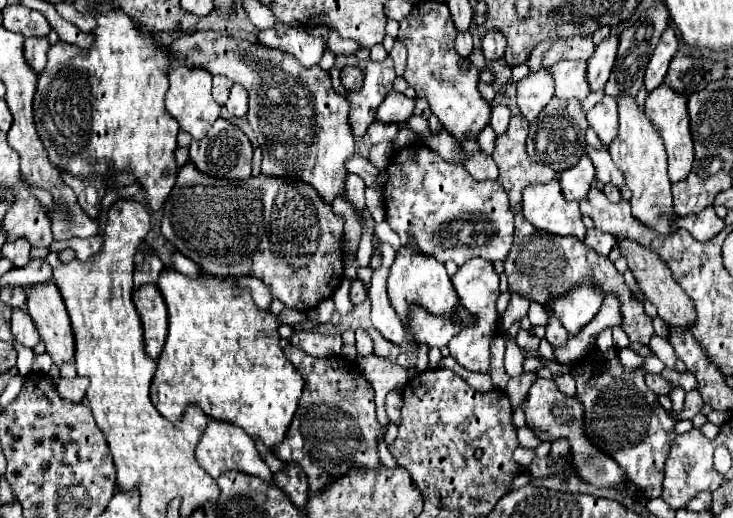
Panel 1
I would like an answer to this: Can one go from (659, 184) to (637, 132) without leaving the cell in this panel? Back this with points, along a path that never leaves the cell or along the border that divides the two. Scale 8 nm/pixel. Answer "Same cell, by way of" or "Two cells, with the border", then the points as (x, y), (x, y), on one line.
Same cell, by way of (647, 183)

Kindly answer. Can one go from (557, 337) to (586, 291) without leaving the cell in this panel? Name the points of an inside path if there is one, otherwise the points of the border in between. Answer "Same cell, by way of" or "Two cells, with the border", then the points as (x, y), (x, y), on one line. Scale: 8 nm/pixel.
Two cells, with the border (550, 315), (558, 319), (558, 321), (561, 323), (561, 326), (564, 327), (569, 336)

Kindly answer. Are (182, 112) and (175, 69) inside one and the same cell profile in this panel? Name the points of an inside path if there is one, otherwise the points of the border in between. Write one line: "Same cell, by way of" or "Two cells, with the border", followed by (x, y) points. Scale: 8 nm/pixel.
Same cell, by way of (187, 110)

